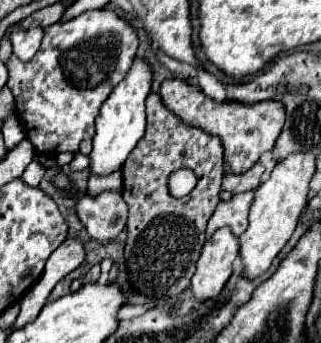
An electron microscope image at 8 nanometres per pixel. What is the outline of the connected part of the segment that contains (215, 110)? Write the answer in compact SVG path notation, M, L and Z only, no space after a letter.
M165 80L159 88L161 102L173 112L177 118L183 118L185 124L205 130L211 136L221 138L225 148L225 170L231 174L243 174L251 170L259 156L273 148L283 122L285 122L285 108L281 102L259 102L259 104L239 104L239 102L215 102L207 98L201 90L189 86L183 80Z

